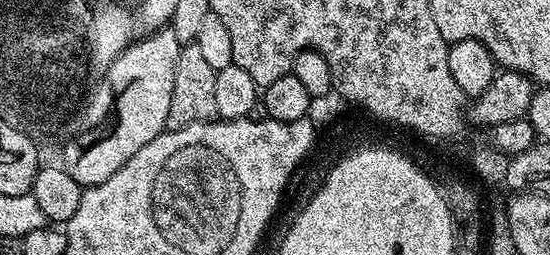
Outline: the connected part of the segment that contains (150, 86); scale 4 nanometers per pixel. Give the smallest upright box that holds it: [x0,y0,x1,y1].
[61,26,180,189]

